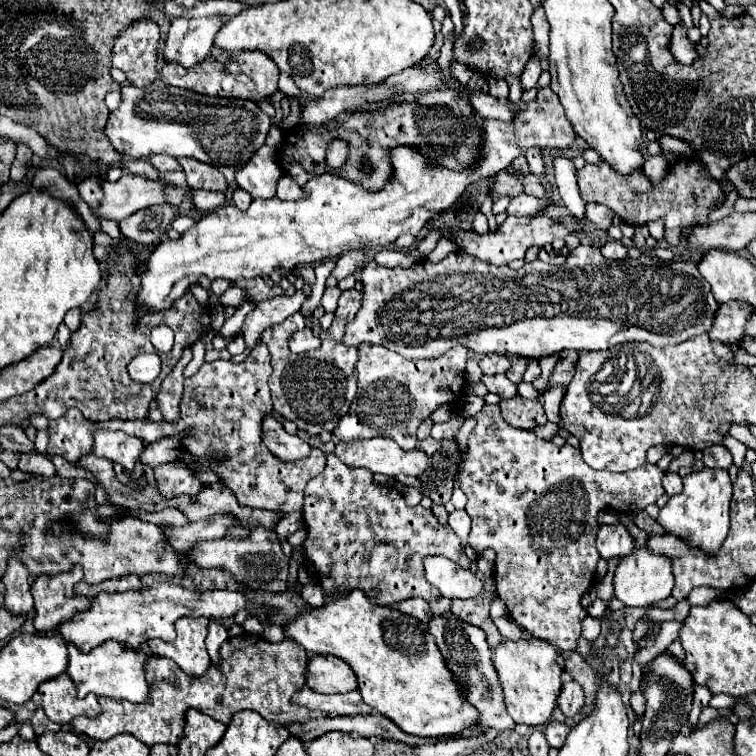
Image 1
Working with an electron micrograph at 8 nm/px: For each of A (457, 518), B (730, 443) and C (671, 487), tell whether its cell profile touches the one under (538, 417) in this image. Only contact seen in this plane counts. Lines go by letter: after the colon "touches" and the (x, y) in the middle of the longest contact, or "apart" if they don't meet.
A: apart
B: apart
C: apart

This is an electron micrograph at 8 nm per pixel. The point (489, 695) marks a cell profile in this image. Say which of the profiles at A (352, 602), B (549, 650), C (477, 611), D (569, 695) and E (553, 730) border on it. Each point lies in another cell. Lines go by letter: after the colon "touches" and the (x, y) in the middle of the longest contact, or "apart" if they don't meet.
A: touches (453, 673)
B: touches (501, 689)
C: touches (475, 626)
D: apart
E: apart

